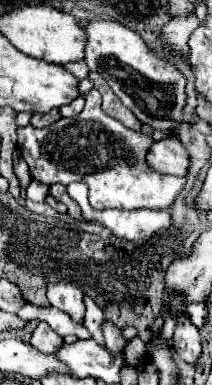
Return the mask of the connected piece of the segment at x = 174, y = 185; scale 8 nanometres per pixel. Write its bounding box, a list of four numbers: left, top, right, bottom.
[20,89,186,209]

